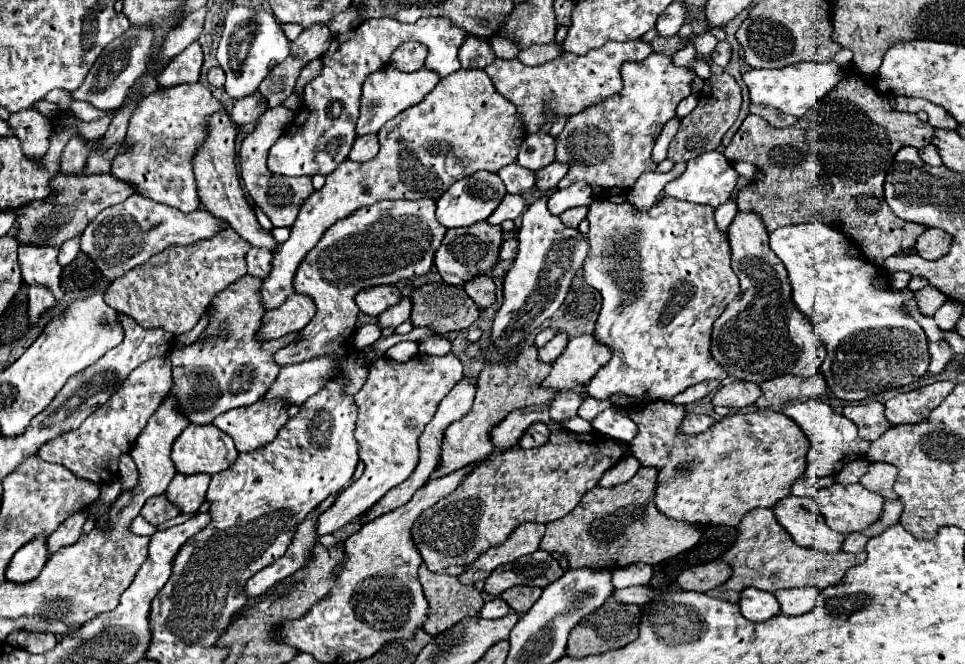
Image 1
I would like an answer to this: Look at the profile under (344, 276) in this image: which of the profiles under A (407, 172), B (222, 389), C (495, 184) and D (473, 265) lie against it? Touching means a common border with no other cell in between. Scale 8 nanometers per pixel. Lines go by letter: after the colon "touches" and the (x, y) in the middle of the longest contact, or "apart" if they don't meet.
A: touches (345, 217)
B: touches (284, 347)
C: touches (437, 216)
D: touches (438, 247)

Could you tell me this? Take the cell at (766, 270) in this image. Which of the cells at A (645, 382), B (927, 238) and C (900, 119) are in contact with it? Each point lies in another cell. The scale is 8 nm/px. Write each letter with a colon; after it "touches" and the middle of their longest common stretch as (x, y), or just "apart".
A: touches (724, 309)
B: apart
C: touches (759, 217)

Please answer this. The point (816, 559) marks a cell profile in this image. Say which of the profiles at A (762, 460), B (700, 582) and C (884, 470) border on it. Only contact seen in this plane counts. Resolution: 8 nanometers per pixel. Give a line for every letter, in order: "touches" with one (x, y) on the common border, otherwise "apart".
A: touches (751, 510)
B: touches (728, 579)
C: apart

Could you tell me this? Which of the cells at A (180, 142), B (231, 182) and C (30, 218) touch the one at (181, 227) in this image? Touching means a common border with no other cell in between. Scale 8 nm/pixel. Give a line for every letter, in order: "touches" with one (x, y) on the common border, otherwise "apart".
A: touches (167, 205)
B: touches (215, 216)
C: touches (104, 209)

